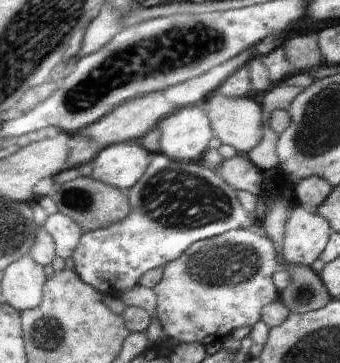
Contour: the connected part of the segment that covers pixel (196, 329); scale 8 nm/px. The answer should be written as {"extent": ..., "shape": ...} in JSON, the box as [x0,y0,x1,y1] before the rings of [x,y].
{"extent":[155,228,277,347],"shape":[[[237,228],[213,238],[193,243],[177,260],[167,263],[155,292],[157,318],[164,334],[177,342],[199,343],[204,347],[223,342],[227,336],[243,326],[253,326],[261,318],[261,309],[277,300],[277,288],[272,276],[277,270],[277,249],[272,240],[249,228]]]}

